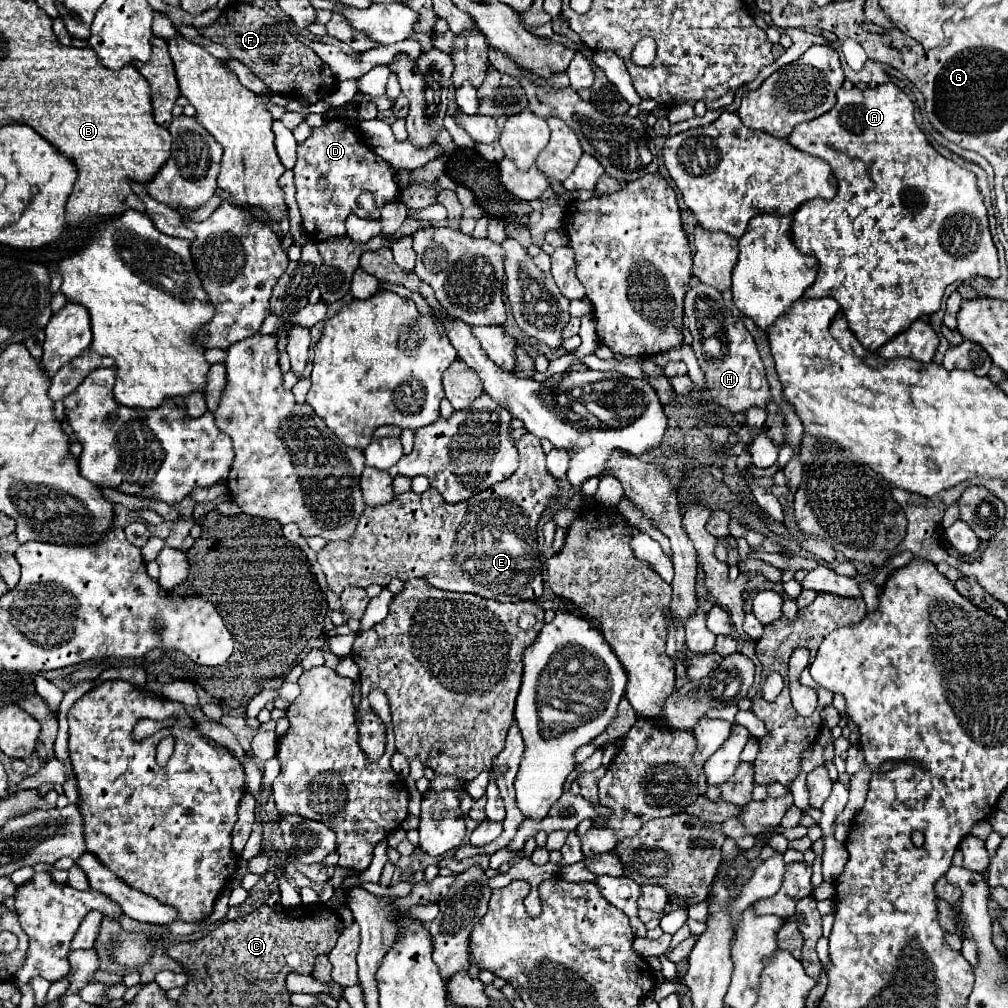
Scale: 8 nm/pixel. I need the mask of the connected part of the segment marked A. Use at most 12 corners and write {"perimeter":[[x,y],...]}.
{"perimeter":[[893,83],[787,139],[833,199],[793,241],[877,351],[999,277],[971,171]]}

